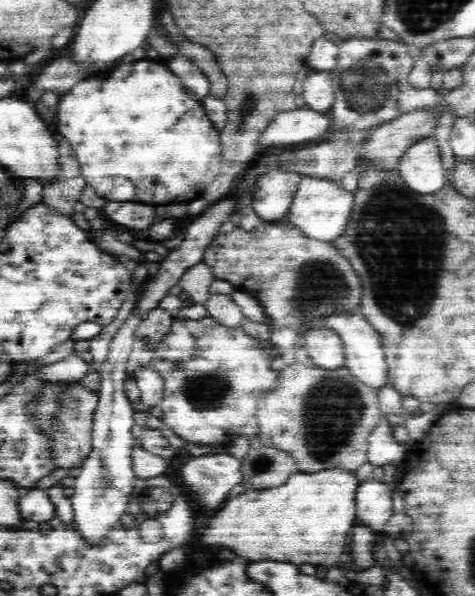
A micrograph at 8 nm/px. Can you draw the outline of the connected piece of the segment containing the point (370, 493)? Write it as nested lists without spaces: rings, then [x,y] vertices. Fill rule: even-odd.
[[[372,478],[365,479],[358,485],[356,491],[356,521],[361,525],[368,525],[377,533],[385,527],[385,523],[391,519],[393,513],[393,493],[390,485]]]

